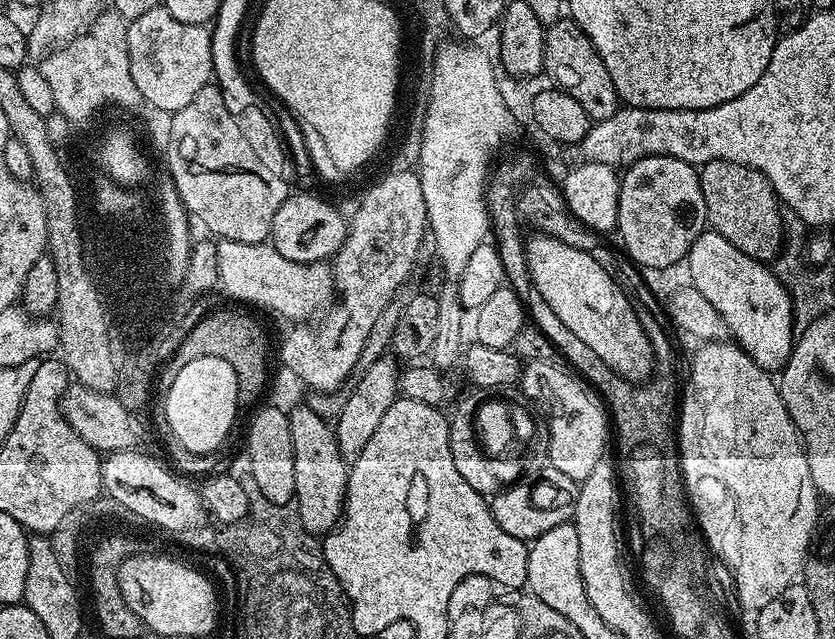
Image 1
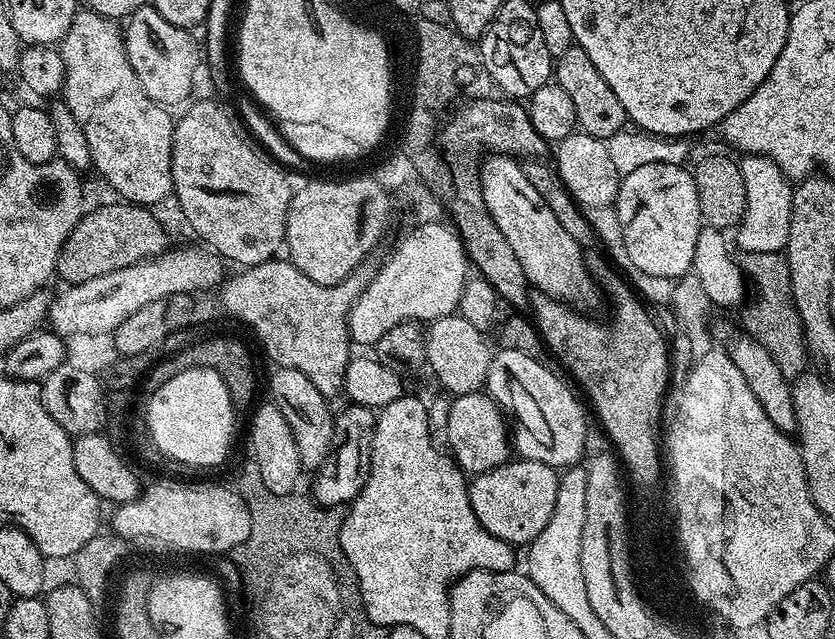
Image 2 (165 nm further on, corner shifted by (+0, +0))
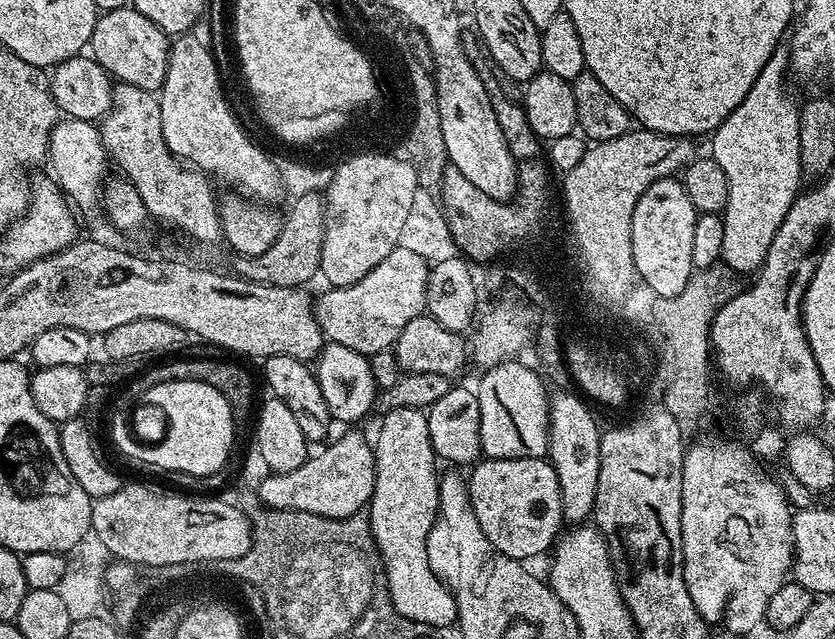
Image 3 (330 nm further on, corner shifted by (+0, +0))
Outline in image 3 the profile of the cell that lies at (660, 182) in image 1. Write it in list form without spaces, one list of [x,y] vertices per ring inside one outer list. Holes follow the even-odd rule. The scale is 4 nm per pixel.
[[[669,178],[654,182],[644,191],[634,206],[634,218],[630,226],[632,257],[638,274],[656,292],[657,296],[677,296],[693,274],[692,249],[697,210],[690,202],[683,183]]]

